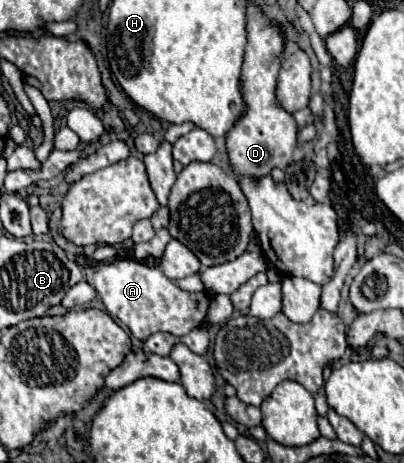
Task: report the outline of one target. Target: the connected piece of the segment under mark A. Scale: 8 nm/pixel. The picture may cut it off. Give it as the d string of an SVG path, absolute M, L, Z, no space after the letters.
M116 259L106 265L100 263L96 267L92 285L100 295L106 311L112 317L120 319L140 341L146 341L150 335L160 331L182 337L204 323L210 307L208 293L184 291L176 287L176 283L170 281L162 271L148 267L136 259Z

